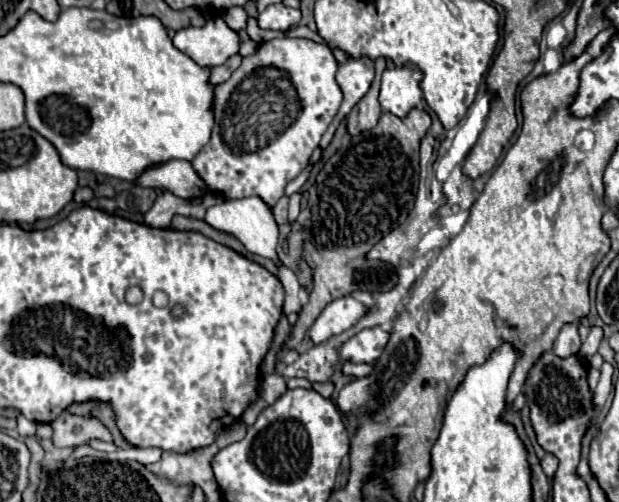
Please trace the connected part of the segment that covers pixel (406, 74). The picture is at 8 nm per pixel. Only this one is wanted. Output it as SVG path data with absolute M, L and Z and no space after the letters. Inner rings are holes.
M386 68L380 88L380 104L386 112L404 118L420 100L420 72L416 68Z

